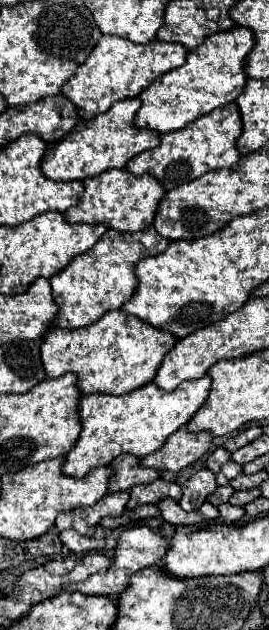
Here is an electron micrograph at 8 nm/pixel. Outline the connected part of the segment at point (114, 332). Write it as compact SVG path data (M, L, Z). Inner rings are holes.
M121 309L105 313L99 321L75 329L49 329L41 341L41 363L47 379L75 373L81 395L123 395L153 381L163 357L173 349L177 339L171 333L153 329Z

